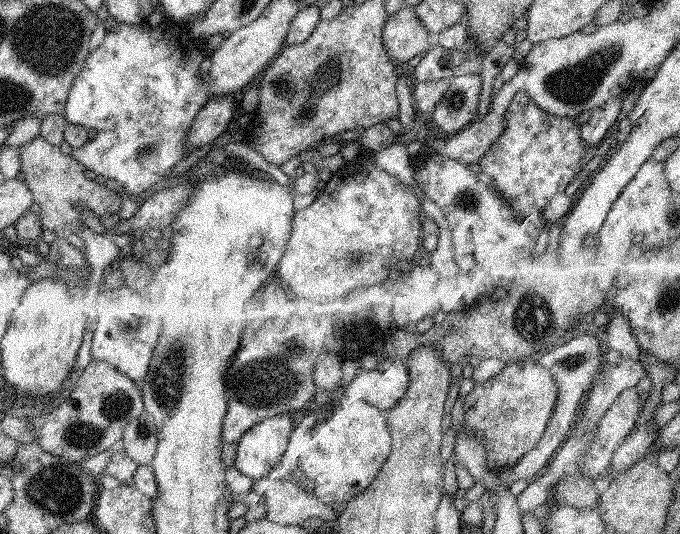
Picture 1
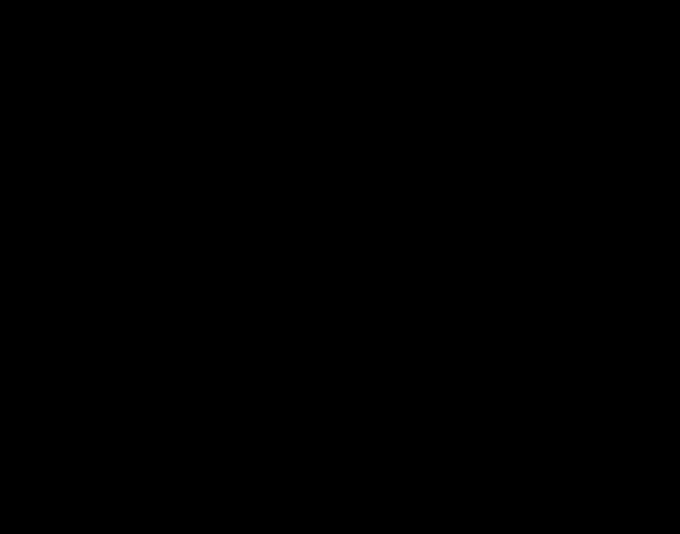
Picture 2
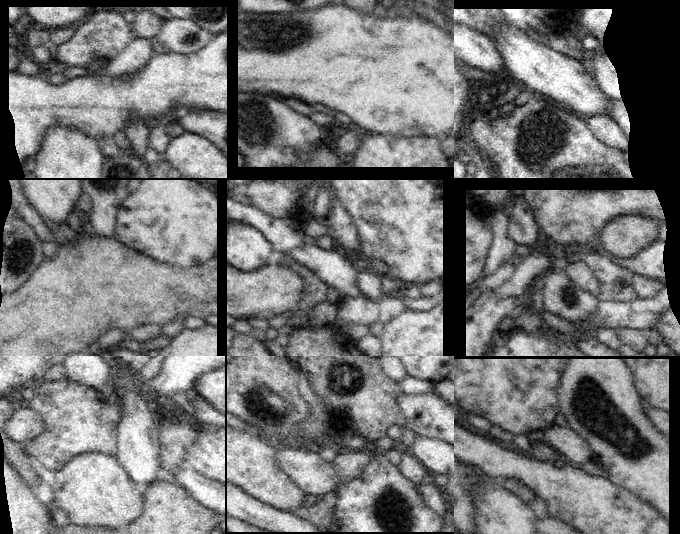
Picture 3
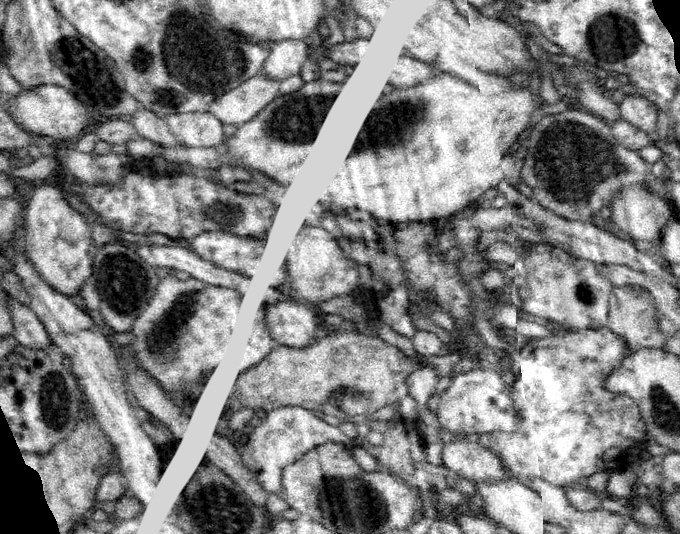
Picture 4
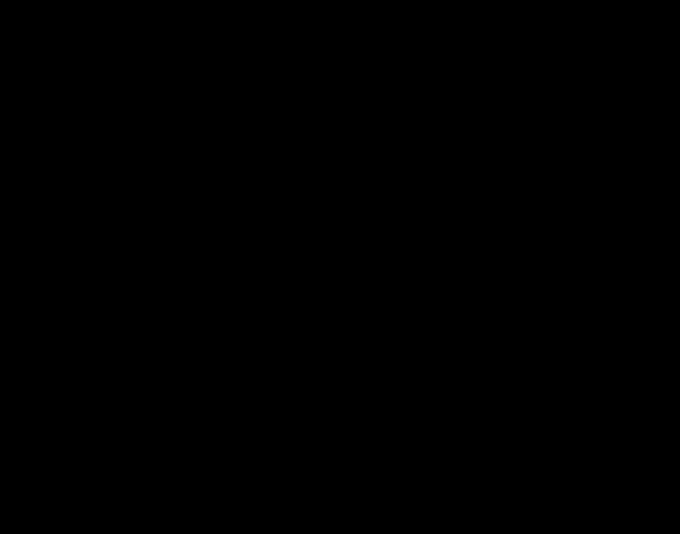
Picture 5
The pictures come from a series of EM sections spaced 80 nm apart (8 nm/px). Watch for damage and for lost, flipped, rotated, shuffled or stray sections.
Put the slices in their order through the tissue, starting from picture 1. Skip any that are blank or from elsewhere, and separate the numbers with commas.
1, 3, 4

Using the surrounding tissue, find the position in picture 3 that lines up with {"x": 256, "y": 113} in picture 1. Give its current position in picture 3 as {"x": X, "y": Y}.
{"x": 511, "y": 108}

